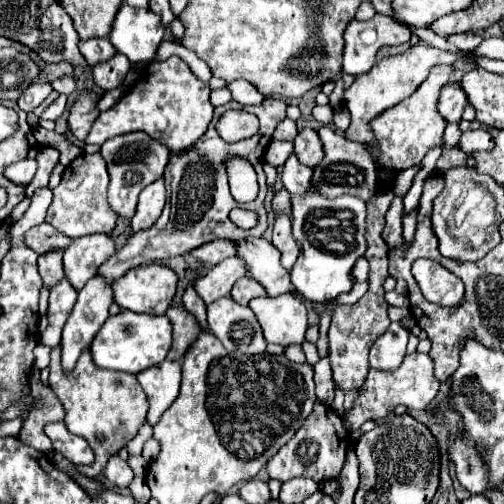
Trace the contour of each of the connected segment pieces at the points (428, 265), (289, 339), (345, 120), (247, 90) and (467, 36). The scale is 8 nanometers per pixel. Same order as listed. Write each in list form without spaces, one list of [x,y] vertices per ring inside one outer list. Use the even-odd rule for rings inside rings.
[[[417,259],[411,267],[411,273],[427,301],[439,303],[443,307],[455,307],[461,303],[463,283],[443,265],[431,259]]]
[[[297,295],[259,297],[259,299],[251,299],[249,307],[257,315],[267,343],[279,343],[283,347],[289,347],[289,345],[301,345],[305,341],[305,331],[309,327],[307,325],[307,307]]]
[[[343,107],[343,109],[337,109],[335,115],[333,115],[333,125],[339,129],[339,131],[345,131],[349,127],[349,111]]]
[[[235,79],[233,83],[227,83],[227,89],[241,105],[259,105],[263,99],[263,95],[245,79]]]
[[[459,33],[459,35],[447,37],[447,41],[451,45],[455,45],[457,49],[461,49],[461,51],[473,51],[483,39],[477,33]]]

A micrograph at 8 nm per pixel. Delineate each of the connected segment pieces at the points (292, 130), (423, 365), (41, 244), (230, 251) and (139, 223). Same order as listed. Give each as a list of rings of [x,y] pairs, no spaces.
[[[285,119],[279,123],[279,127],[275,129],[275,141],[293,141],[297,135],[297,127],[295,121]]]
[[[411,353],[405,355],[403,363],[397,367],[397,371],[371,371],[365,377],[365,383],[357,391],[357,399],[353,401],[353,407],[345,413],[345,421],[349,429],[359,429],[369,419],[383,419],[389,415],[397,405],[405,405],[409,409],[425,409],[437,395],[439,381],[433,375],[433,363],[429,355],[423,353]]]
[[[41,223],[33,229],[29,229],[25,243],[35,251],[35,253],[47,253],[47,251],[55,251],[55,249],[67,249],[71,245],[71,239],[65,237],[63,233],[59,233],[55,227],[51,227],[49,223]]]
[[[211,241],[211,243],[205,243],[199,249],[193,249],[191,255],[195,259],[203,261],[203,263],[217,265],[227,257],[235,257],[237,255],[237,245],[231,243],[231,241]]]
[[[163,179],[147,185],[139,195],[139,205],[137,205],[135,217],[129,223],[129,235],[149,229],[159,219],[165,199],[167,199],[167,195],[165,195],[165,187],[163,187]]]

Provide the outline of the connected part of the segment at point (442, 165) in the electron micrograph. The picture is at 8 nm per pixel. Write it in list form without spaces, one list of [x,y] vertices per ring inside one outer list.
[[[445,149],[443,151],[443,155],[439,157],[439,161],[437,161],[437,171],[439,173],[443,173],[443,169],[447,171],[449,167],[453,167],[453,165],[462,165],[467,161],[467,155],[459,149]]]

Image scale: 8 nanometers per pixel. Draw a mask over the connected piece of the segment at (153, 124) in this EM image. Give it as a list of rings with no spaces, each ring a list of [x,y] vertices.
[[[172,55],[167,61],[149,63],[145,67],[143,75],[127,91],[127,95],[123,95],[109,111],[101,113],[99,119],[95,119],[85,143],[101,145],[117,135],[145,131],[153,139],[159,139],[163,145],[167,145],[173,153],[179,153],[203,137],[211,117],[213,105],[209,101],[209,85],[199,81],[183,59]]]

